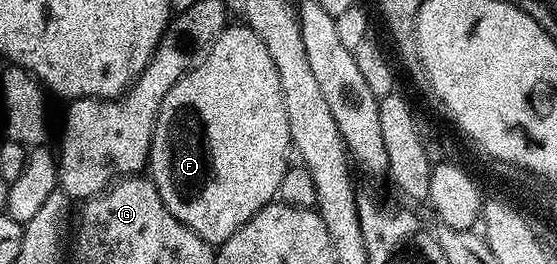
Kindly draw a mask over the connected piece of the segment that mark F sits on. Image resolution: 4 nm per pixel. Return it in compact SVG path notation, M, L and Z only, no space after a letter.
M229 23L213 38L213 44L210 45L209 52L201 58L201 62L190 73L185 73L183 79L179 79L179 83L171 87L171 91L167 91L167 99L163 99L159 119L155 123L147 169L154 187L159 191L171 215L191 227L195 235L199 235L210 245L220 247L227 239L231 239L231 235L235 235L235 231L239 231L239 227L243 227L243 223L247 223L247 219L251 219L263 206L270 204L277 197L279 183L283 183L283 175L291 164L292 147L291 127L287 123L287 107L283 107L283 91L279 87L279 71L275 71L275 59L267 55L267 46L263 44L263 39L259 39L259 35L255 35L255 31L251 31L248 25Z

